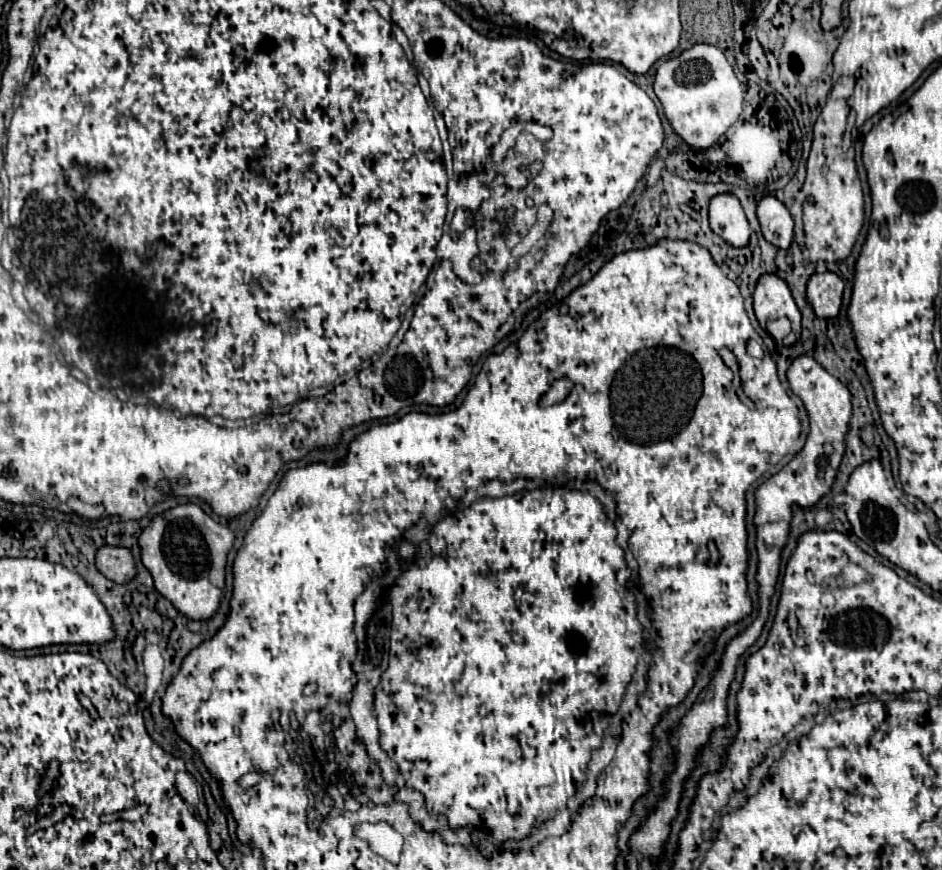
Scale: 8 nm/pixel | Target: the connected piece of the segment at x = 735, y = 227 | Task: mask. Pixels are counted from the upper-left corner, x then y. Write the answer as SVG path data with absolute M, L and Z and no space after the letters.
M719 194L709 206L711 230L721 236L727 244L743 248L749 244L749 222L739 200L733 194Z

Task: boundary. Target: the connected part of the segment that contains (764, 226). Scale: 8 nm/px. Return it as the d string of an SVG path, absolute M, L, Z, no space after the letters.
M765 196L757 206L757 218L767 242L787 250L793 242L793 218L789 210L775 196Z

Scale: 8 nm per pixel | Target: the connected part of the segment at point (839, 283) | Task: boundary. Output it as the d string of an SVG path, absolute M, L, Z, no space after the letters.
M833 272L813 274L807 282L807 302L819 318L835 318L841 308L843 280Z

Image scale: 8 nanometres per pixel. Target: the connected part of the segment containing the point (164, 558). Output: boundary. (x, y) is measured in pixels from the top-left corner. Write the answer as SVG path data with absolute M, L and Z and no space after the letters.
M183 504L155 516L141 532L139 546L143 564L151 572L157 592L183 616L205 622L217 614L223 600L225 566L233 540L233 532L227 526L219 526L199 506Z

